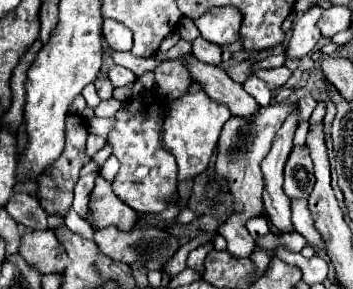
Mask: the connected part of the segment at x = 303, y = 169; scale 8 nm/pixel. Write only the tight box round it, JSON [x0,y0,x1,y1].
[283,145,315,199]

